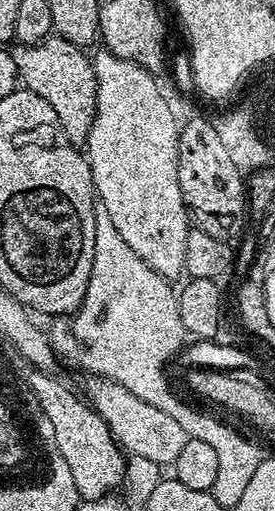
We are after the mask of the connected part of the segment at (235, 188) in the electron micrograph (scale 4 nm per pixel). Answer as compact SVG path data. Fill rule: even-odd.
M200 116L184 122L179 138L178 186L191 223L199 231L225 242L236 242L244 231L244 216L248 212L246 176L234 166L223 145L215 123Z

